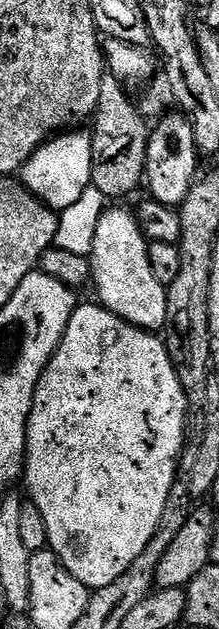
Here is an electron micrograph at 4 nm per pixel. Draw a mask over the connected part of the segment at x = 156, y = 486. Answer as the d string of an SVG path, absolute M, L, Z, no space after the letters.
M100 304L93 306L78 305L71 320L67 324L65 334L53 354L52 360L47 364L43 376L37 385L33 397L33 407L29 413L29 423L25 429L25 469L23 471L23 486L29 489L28 501L39 508L39 513L47 523L48 549L59 556L59 560L84 586L90 591L107 588L147 548L151 536L159 528L159 520L163 520L163 508L167 508L167 496L171 496L171 488L177 480L177 460L181 457L181 446L185 443L185 413L189 405L183 392L183 384L179 384L179 376L171 364L169 350L164 341L156 333L140 330L132 326L119 316Z

